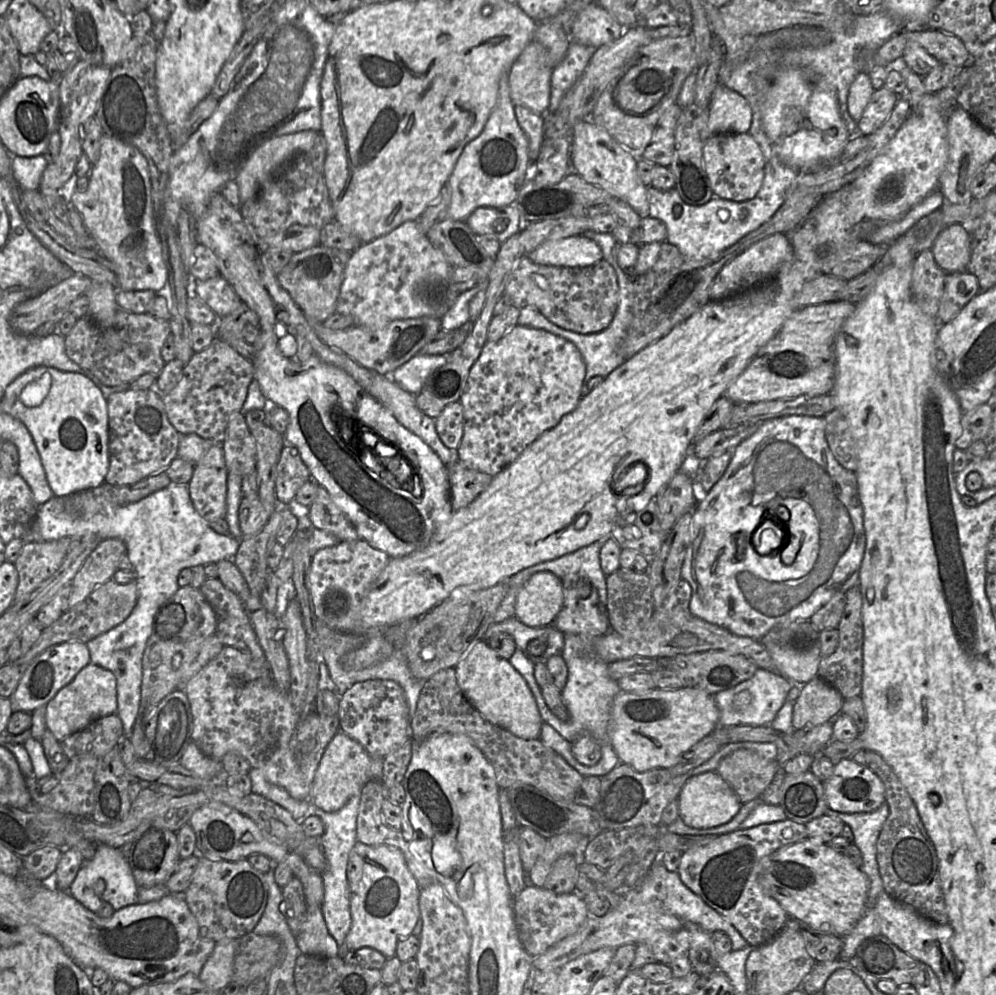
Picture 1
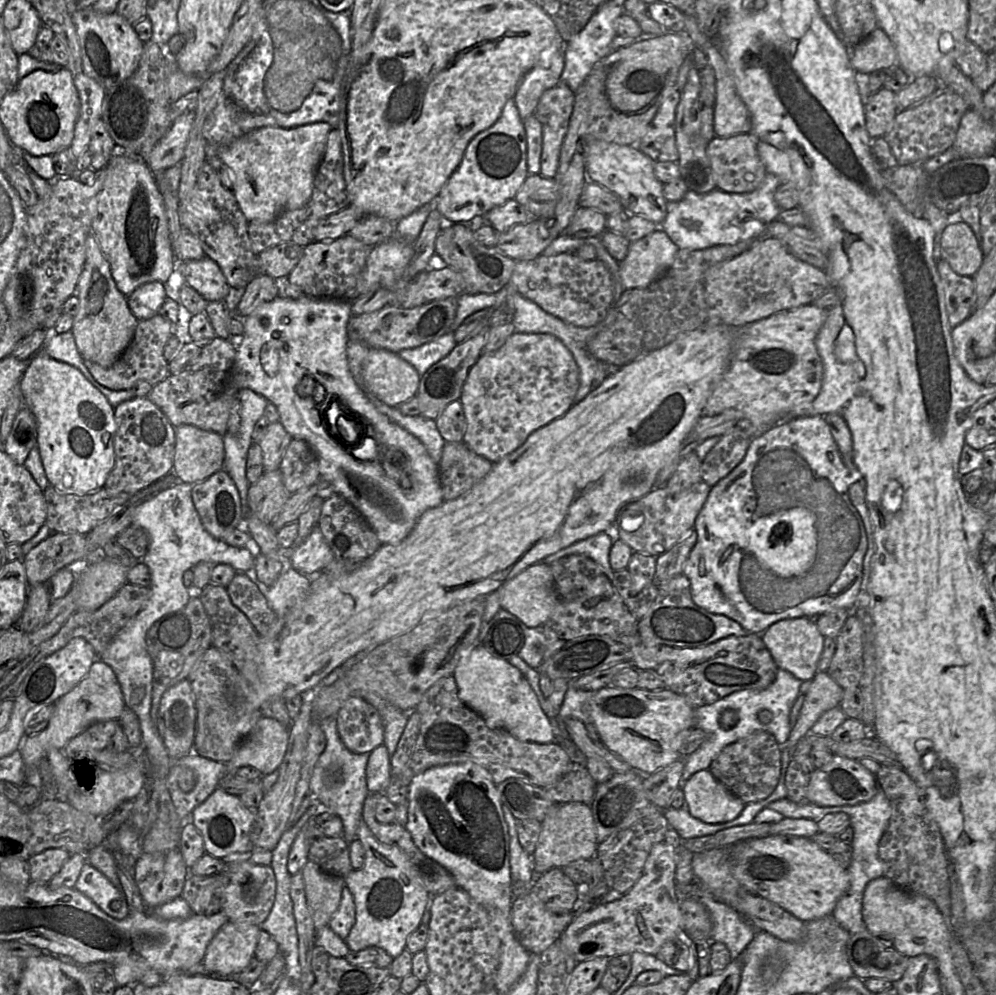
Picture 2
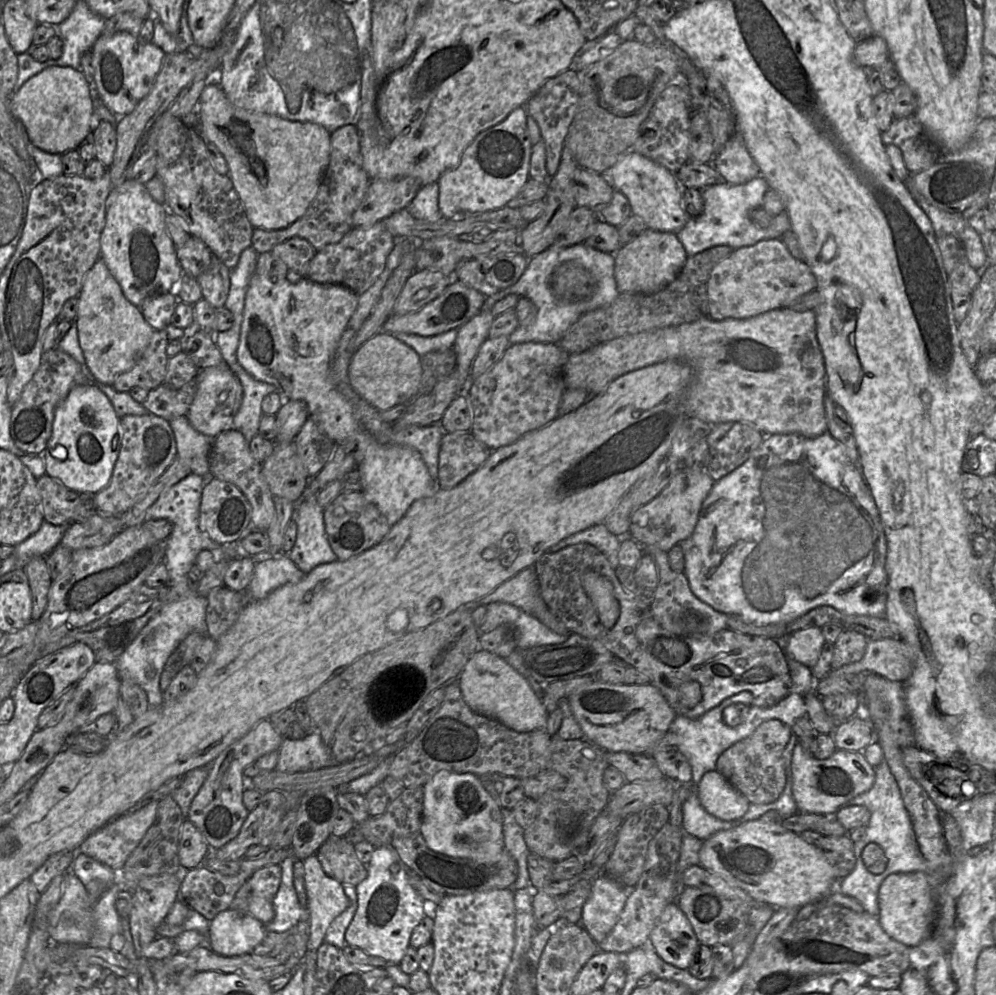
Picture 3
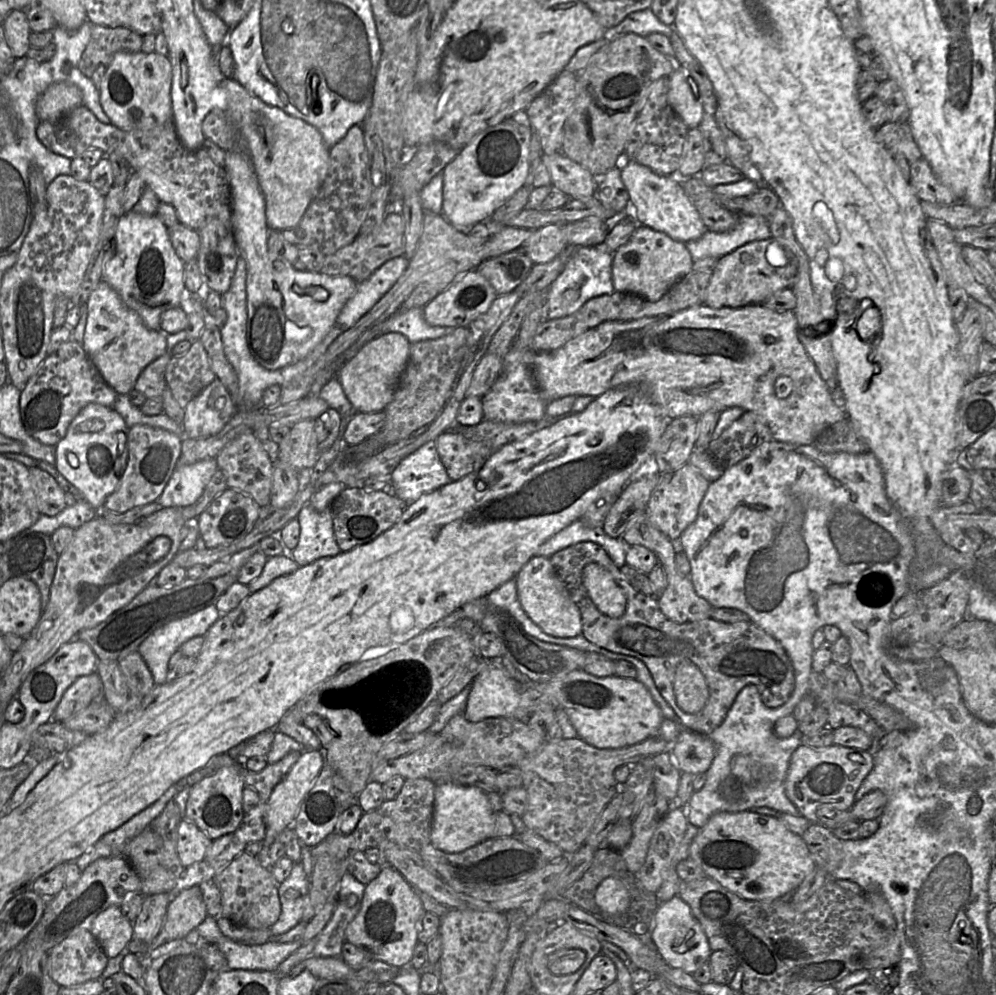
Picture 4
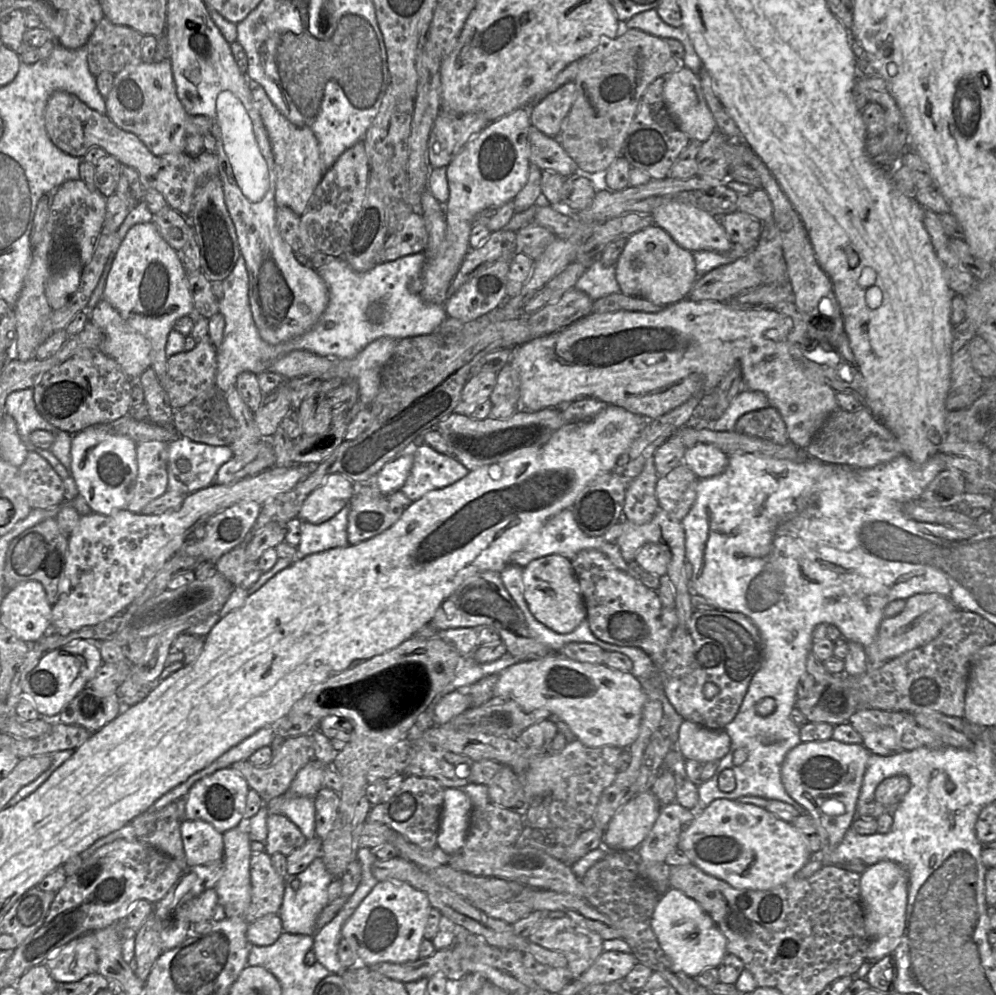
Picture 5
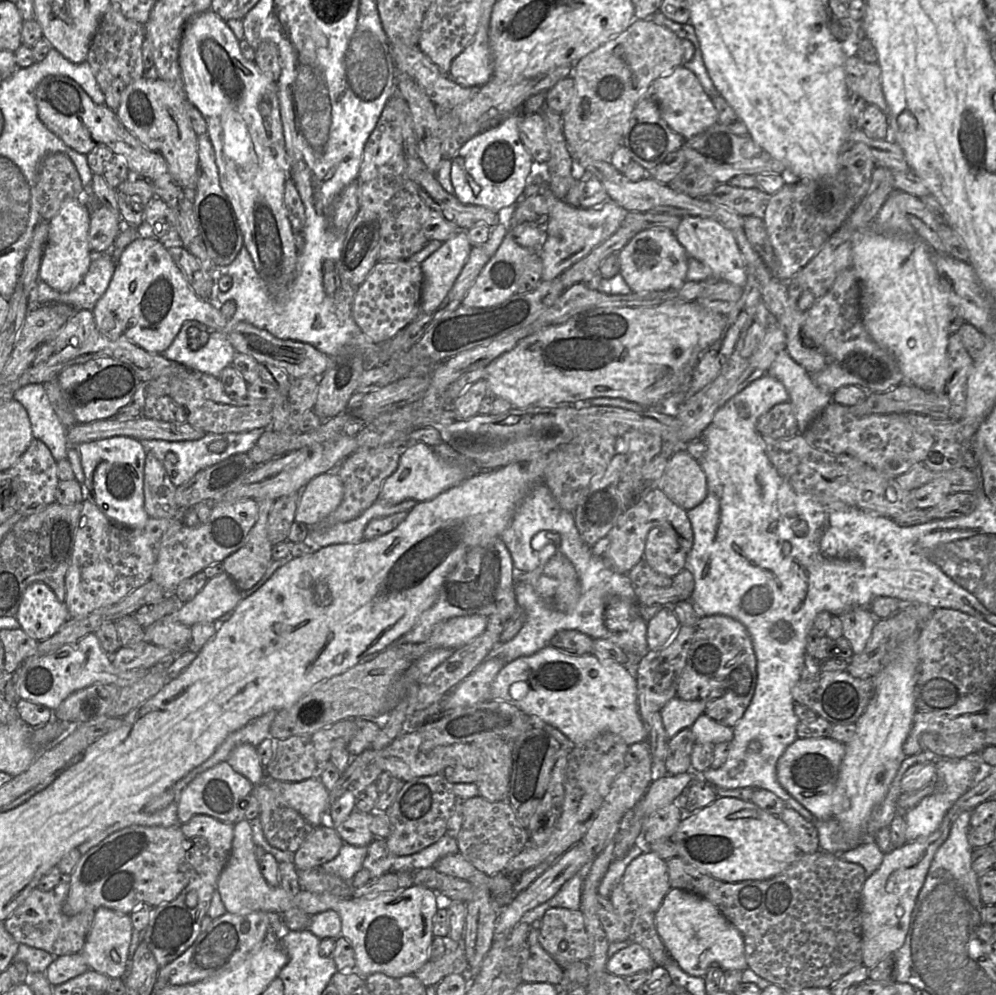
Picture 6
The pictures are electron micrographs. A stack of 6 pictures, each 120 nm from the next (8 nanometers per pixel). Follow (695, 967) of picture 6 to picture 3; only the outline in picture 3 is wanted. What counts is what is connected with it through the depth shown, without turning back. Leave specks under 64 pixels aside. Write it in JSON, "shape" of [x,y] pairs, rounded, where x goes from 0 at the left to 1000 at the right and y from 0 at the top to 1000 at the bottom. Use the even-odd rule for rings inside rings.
{"shape":[[[680,907],[670,910],[656,932],[652,949],[669,968],[691,975],[702,946]]]}

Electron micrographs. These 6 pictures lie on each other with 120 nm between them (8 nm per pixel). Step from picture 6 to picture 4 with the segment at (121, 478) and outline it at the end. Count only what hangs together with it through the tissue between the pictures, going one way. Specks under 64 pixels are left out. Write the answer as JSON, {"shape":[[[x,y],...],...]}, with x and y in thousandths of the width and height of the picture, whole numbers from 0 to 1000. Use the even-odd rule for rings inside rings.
{"shape":[[[90,405],[81,411],[64,440],[55,447],[55,469],[95,512],[105,511],[106,499],[115,493],[127,470],[129,432],[113,410]]]}

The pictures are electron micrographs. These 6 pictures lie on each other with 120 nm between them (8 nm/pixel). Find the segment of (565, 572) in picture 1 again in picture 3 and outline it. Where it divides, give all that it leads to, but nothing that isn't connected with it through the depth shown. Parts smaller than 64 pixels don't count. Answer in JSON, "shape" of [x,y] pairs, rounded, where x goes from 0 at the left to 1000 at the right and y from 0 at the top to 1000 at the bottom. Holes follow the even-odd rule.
{"shape":[[[607,525],[595,528],[563,543],[549,555],[556,556],[581,546],[589,546],[597,549],[609,560],[616,573],[621,570],[620,555],[623,541],[613,536],[608,530]]]}

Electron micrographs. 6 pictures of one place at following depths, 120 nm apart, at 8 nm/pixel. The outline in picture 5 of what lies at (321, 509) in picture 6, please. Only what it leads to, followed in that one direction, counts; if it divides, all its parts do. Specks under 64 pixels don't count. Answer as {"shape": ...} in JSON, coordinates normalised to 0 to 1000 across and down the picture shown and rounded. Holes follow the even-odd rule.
{"shape":[[[332,476],[306,502],[299,520],[314,527],[330,523],[350,507],[354,489],[354,484],[347,478]]]}

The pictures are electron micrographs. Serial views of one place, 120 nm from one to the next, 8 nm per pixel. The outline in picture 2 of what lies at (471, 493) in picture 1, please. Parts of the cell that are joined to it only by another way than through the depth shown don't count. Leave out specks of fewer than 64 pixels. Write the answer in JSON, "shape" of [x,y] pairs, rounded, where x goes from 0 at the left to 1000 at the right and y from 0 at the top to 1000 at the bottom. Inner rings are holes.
{"shape":[[[465,443],[448,445],[441,464],[445,502],[456,503],[470,494],[493,473],[494,466]]]}

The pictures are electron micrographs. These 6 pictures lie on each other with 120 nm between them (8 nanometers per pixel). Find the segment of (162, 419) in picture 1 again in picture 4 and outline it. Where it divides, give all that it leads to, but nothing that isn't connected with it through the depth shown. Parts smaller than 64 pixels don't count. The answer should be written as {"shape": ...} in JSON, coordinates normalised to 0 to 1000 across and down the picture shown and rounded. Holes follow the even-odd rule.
{"shape":[[[135,427],[128,436],[128,467],[114,494],[103,509],[115,516],[124,516],[135,510],[158,504],[168,487],[182,454],[183,442],[176,436],[148,427]]]}

